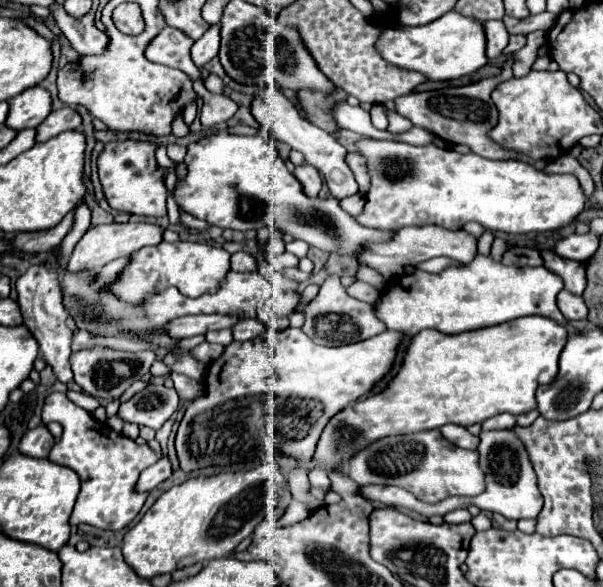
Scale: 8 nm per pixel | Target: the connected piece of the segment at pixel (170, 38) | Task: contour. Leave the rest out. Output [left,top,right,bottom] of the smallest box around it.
[145,27,203,81]

